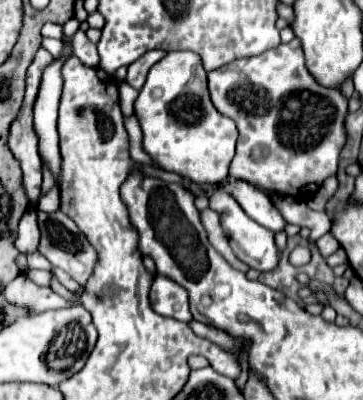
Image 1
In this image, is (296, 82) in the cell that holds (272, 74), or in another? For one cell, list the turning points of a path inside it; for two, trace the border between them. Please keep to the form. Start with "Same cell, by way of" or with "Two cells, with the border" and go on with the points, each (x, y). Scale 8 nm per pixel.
Same cell, by way of (284, 83)

